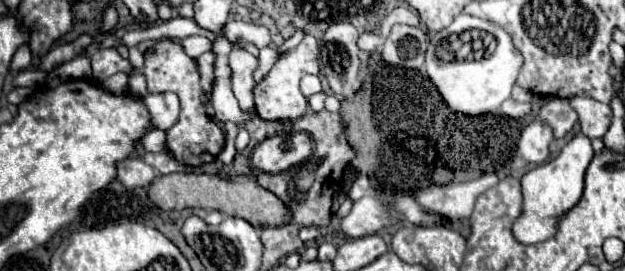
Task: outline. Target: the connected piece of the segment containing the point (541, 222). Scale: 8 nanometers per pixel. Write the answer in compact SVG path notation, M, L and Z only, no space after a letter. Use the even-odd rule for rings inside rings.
M579 133L575 135L563 151L549 163L543 163L531 171L527 171L521 177L523 187L523 213L513 225L513 233L521 243L539 243L541 239L549 239L555 235L559 219L565 215L567 209L577 205L577 201L583 195L583 177L593 159L593 147L591 141Z

